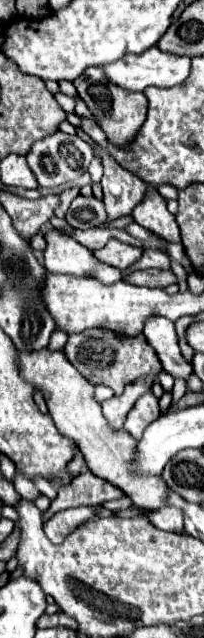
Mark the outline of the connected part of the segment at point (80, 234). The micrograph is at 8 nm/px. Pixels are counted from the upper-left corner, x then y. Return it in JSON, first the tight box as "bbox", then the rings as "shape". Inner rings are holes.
{"bbox":[62,229,146,249],"shape":[[[72,229],[72,231],[62,231],[66,235],[70,235],[72,239],[78,239],[82,245],[86,245],[88,249],[100,249],[102,245],[108,243],[108,239],[118,239],[118,241],[124,241],[124,243],[130,243],[134,247],[140,247],[140,249],[146,249],[144,243],[140,243],[138,239],[132,239],[128,237],[128,233],[124,229],[86,229],[86,231],[78,231],[78,229]]]}

